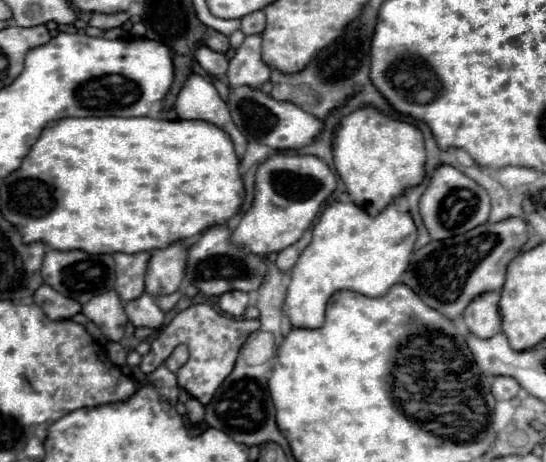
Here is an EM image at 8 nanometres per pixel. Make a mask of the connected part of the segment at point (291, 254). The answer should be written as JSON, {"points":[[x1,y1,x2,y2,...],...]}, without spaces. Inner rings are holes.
{"points":[[305,232,305,236,303,236,299,242,295,242,295,244,291,244,291,246,287,246,285,250,281,250,281,252,277,254,275,266,277,266,277,268,281,268,281,272,289,272,289,270,293,268,293,264,297,262,299,254,307,248,309,240,311,240,311,232]]}

